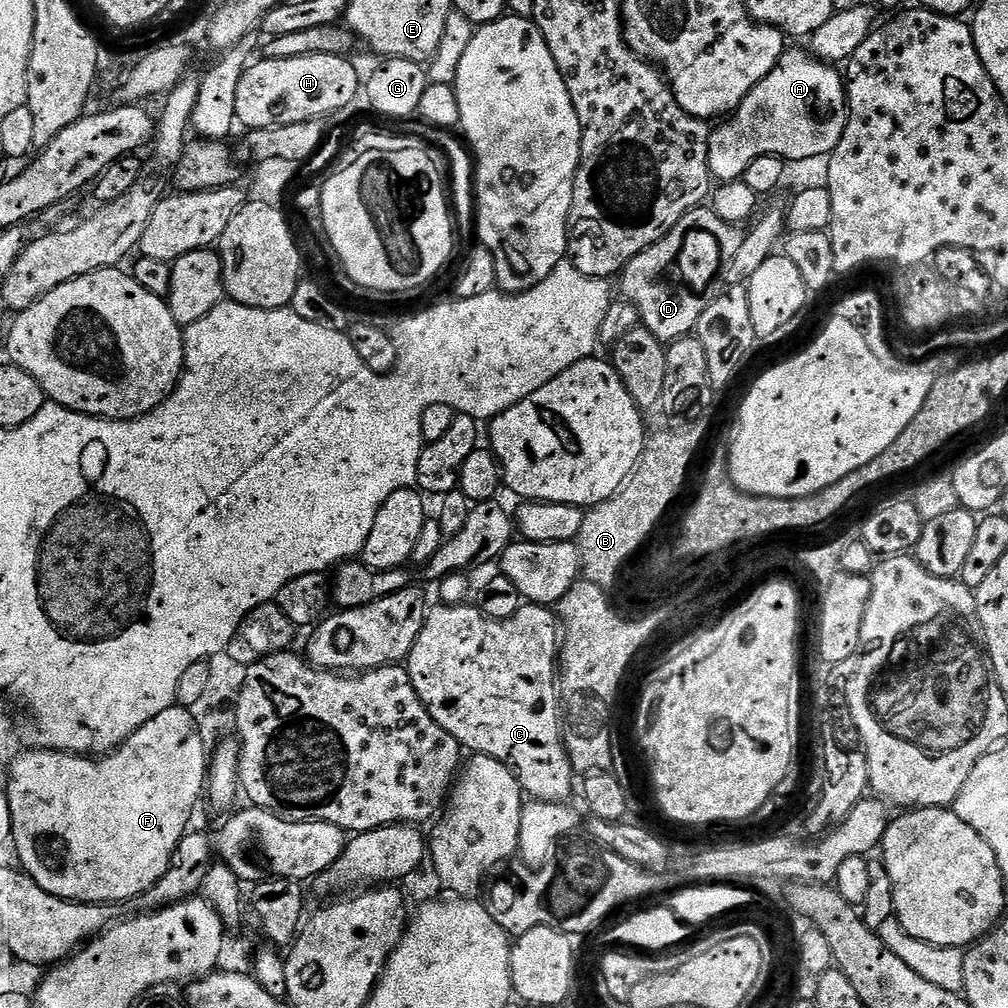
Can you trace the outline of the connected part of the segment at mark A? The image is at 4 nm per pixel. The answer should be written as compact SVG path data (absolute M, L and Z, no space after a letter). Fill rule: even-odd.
M789 47L735 112L711 129L708 165L713 177L720 182L739 180L759 156L782 156L788 162L831 156L842 142L848 121L846 80L832 68L831 63L816 59L811 51Z

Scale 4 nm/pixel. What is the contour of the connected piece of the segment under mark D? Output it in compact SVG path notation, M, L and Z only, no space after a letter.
M711 206L691 208L683 218L654 246L642 250L633 260L619 273L620 288L623 299L629 300L638 310L640 322L643 327L654 334L654 338L665 342L681 340L683 336L695 333L698 318L702 318L702 310L706 310L709 297L703 296L700 291L712 284L716 276L716 248L728 248L735 250L739 248L742 239L742 232L739 227L728 224L718 216Z

